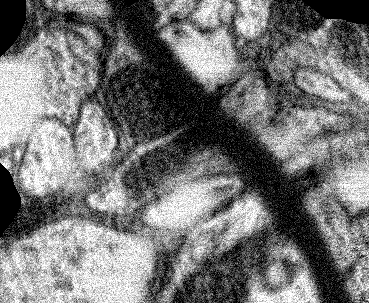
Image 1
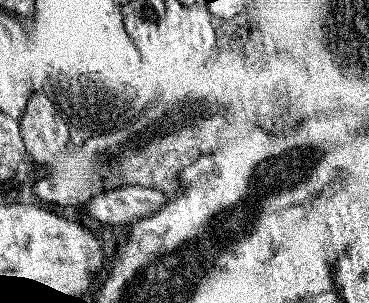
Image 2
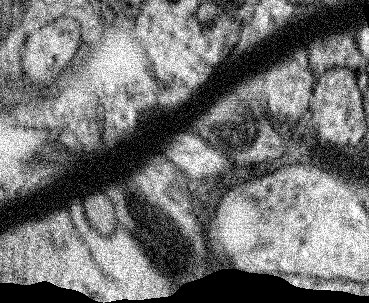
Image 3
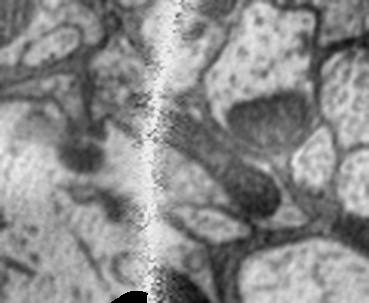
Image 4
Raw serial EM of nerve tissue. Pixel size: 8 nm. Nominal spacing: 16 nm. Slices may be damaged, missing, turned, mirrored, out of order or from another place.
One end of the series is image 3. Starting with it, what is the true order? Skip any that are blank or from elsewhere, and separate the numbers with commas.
3, 4, 1, 2

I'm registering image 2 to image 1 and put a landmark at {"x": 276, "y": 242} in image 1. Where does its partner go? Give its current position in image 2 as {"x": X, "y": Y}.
{"x": 213, "y": 249}

